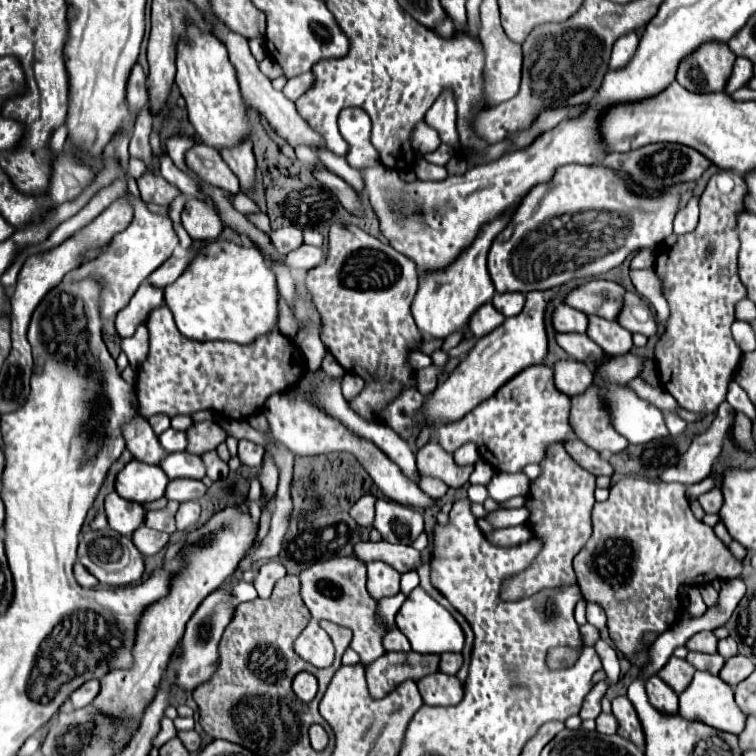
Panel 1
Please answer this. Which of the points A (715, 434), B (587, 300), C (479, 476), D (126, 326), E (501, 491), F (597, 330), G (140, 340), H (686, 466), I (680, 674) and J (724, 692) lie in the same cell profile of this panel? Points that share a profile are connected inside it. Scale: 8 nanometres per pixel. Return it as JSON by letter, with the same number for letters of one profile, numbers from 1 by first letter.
{"A":1,"B":2,"C":3,"D":4,"E":5,"F":6,"G":7,"H":1,"I":8,"J":9}

